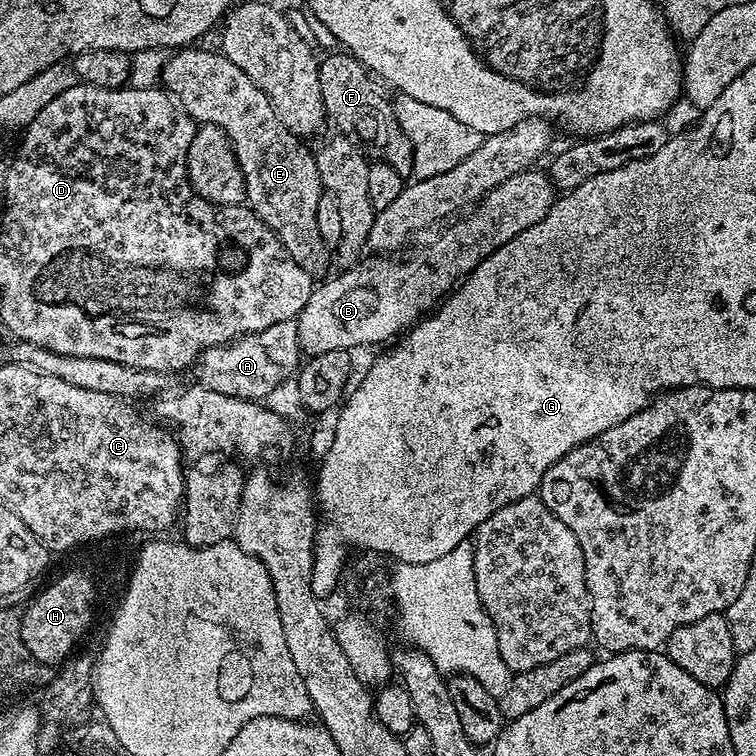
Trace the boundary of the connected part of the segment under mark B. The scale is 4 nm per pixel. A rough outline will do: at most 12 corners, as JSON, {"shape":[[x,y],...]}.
{"shape":[[512,175],[406,264],[363,259],[311,292],[305,355],[403,333],[556,190]]}

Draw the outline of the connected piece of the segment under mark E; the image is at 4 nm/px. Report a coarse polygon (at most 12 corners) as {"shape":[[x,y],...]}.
{"shape":[[219,50],[167,57],[162,84],[232,142],[246,204],[313,278],[315,155]]}

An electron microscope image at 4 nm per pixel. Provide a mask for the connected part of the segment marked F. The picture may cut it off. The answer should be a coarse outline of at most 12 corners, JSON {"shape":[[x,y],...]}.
{"shape":[[320,60],[335,131],[365,157],[413,175],[412,143],[364,63]]}

